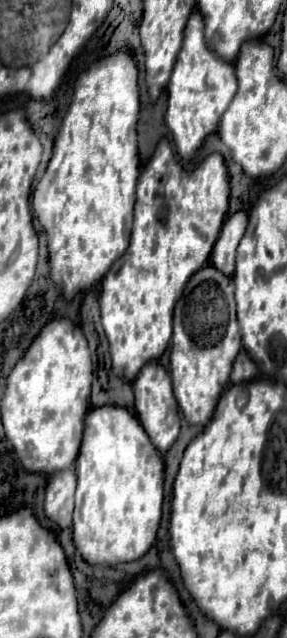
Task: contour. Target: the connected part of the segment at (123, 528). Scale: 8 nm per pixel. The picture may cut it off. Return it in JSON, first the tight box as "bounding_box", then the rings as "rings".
{"bounding_box":[73,404,163,564],"rings":[[[105,404],[99,408],[91,408],[87,412],[85,418],[85,432],[83,432],[83,442],[81,442],[81,450],[79,456],[75,460],[75,472],[77,472],[77,492],[75,492],[75,514],[73,514],[73,542],[79,550],[79,554],[89,562],[89,564],[119,564],[119,562],[131,562],[141,558],[149,546],[155,542],[157,536],[157,528],[159,528],[159,520],[161,520],[161,504],[163,504],[163,458],[157,452],[157,448],[153,448],[149,436],[145,434],[145,430],[141,428],[139,420],[123,406],[113,406],[113,404]]]}

